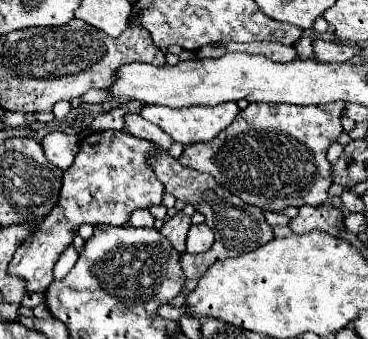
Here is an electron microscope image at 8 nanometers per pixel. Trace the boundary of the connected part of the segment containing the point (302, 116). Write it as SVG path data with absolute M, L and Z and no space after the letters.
M344 101L326 103L326 105L268 105L268 103L250 103L242 109L236 119L212 141L202 141L188 145L182 153L182 165L196 171L210 173L224 189L232 191L244 203L256 205L262 211L282 211L284 207L302 207L302 205L320 205L328 201L328 189L332 185L332 165L326 159L326 149L342 133L340 117L344 111Z

